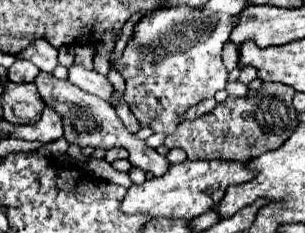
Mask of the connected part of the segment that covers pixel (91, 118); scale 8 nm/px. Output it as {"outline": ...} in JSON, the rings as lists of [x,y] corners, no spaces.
{"outline":[[[40,72],[38,80],[34,84],[38,86],[42,100],[50,108],[58,110],[58,114],[64,118],[64,138],[70,144],[76,144],[80,148],[90,146],[90,148],[102,148],[102,150],[122,146],[122,148],[128,150],[132,166],[138,166],[144,172],[152,172],[154,176],[164,176],[164,172],[168,172],[170,162],[166,160],[166,156],[158,154],[154,148],[146,146],[146,142],[140,140],[136,134],[128,132],[110,102],[106,102],[98,96],[90,96],[88,92],[82,92],[78,86],[70,84],[68,80],[58,80],[58,78],[54,78],[52,74],[46,74],[46,72]]]}

